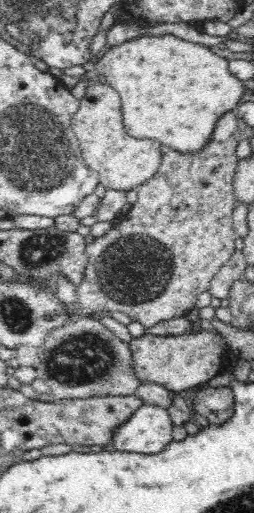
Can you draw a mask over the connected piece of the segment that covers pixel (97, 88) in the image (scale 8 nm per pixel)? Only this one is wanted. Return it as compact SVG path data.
M92 82L78 111L71 117L71 131L90 169L98 172L106 189L132 190L159 170L166 148L156 140L132 137L124 127L121 97L109 85Z

